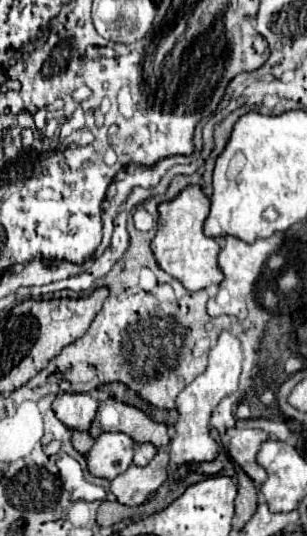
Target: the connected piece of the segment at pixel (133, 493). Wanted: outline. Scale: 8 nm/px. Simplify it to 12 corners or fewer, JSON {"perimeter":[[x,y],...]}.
{"perimeter":[[169,454],[131,464],[111,480],[125,506],[143,504],[167,480]]}

